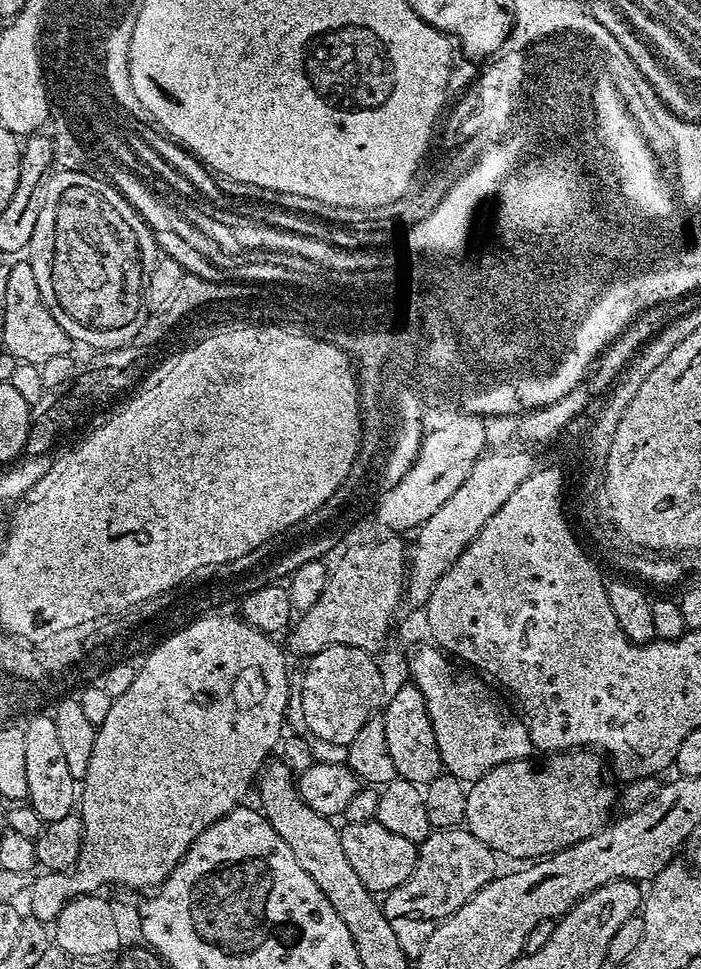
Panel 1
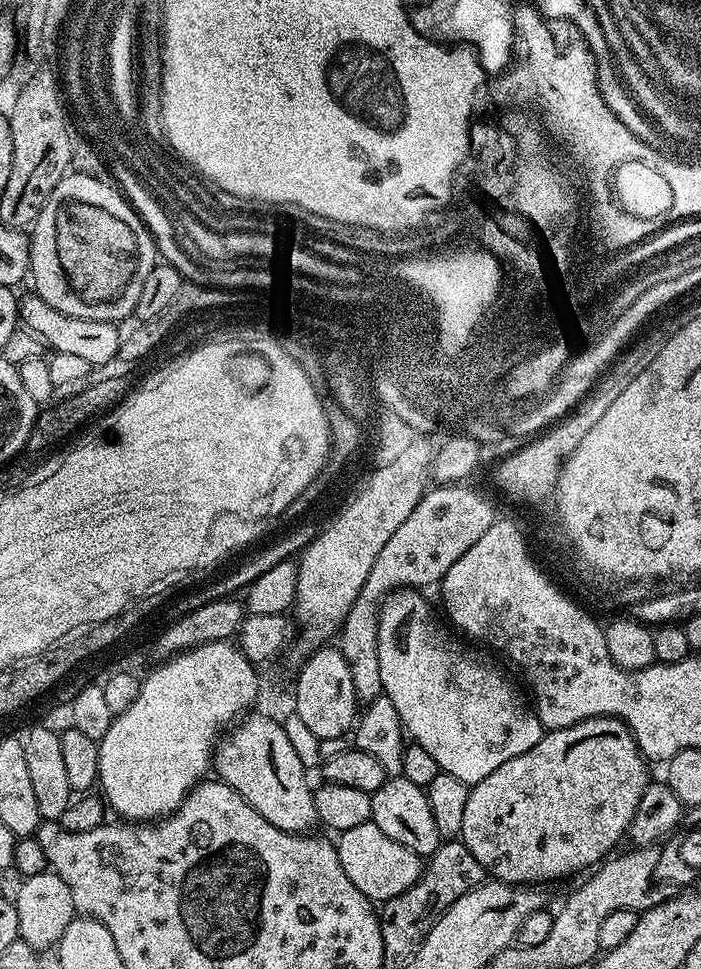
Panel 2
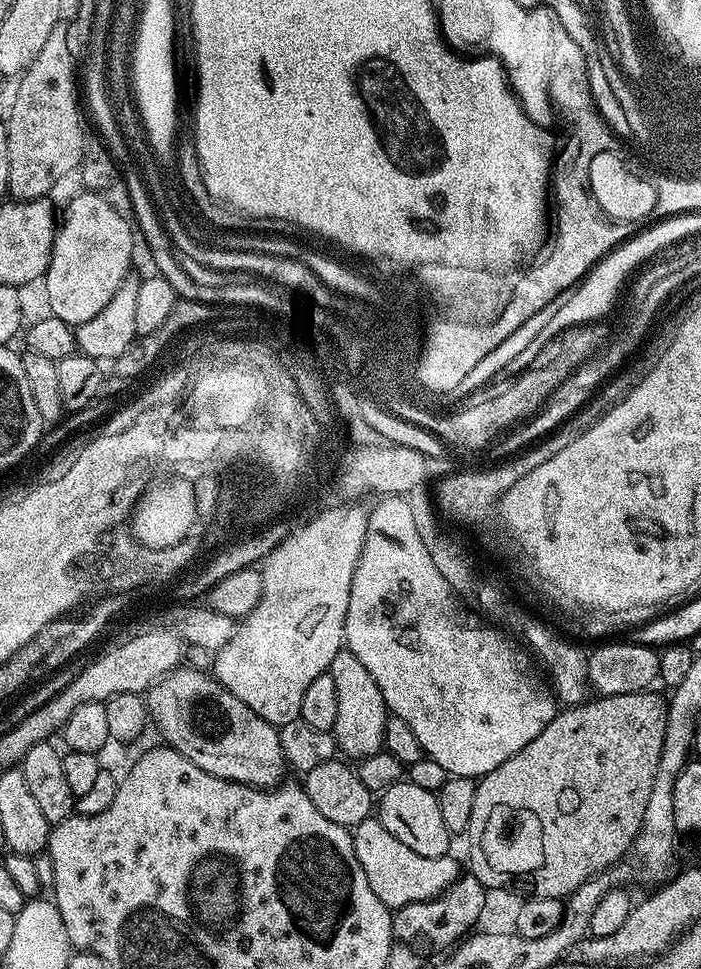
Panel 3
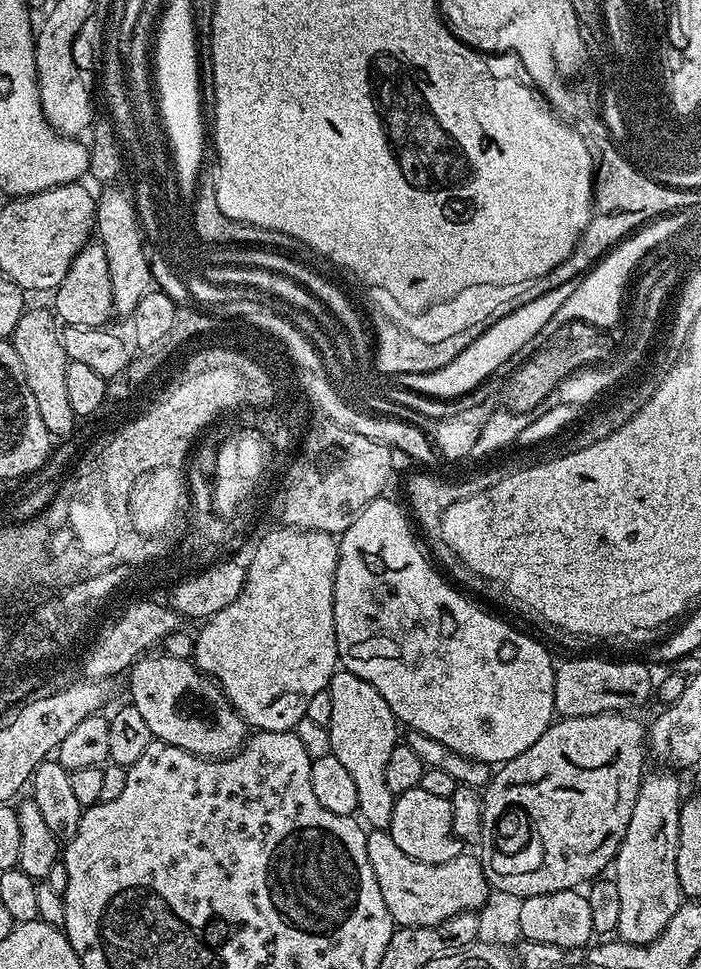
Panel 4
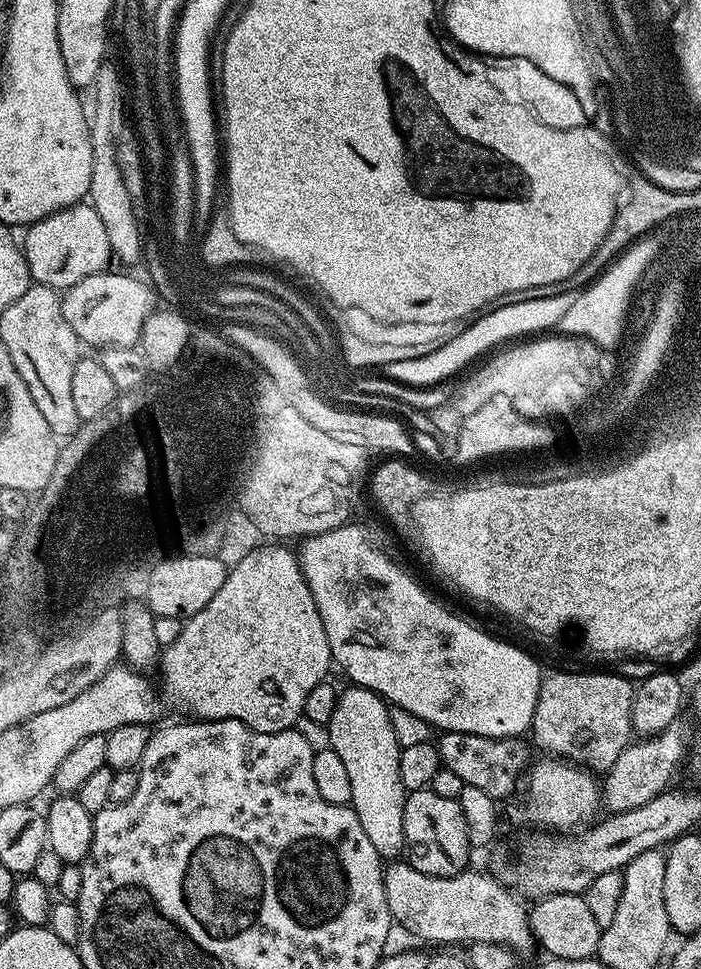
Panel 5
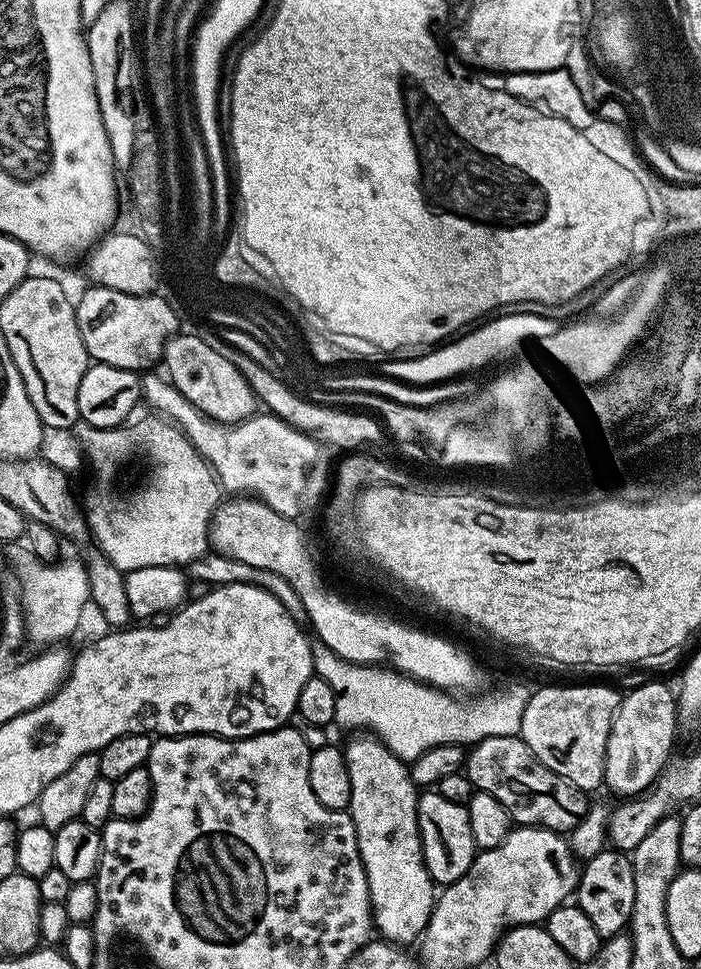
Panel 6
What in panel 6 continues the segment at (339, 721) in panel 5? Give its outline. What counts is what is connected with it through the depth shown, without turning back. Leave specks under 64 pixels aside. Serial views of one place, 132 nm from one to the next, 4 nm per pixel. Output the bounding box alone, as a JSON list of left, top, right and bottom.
[344,734,434,946]

